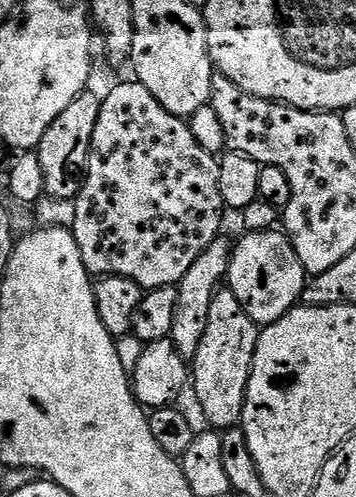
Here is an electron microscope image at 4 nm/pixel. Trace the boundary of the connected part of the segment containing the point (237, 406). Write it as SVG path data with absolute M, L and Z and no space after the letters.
M229 286L219 288L212 298L212 310L208 310L208 326L204 330L204 338L200 338L200 350L196 350L196 358L192 362L192 392L206 415L206 420L211 429L225 430L237 428L242 422L242 411L246 401L246 391L250 381L252 362L258 345L258 334L260 328L248 318L248 310L240 306L240 298L232 294Z

